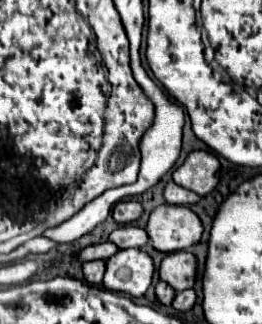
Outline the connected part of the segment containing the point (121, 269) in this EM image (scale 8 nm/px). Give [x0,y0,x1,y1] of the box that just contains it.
[103,249,155,297]

